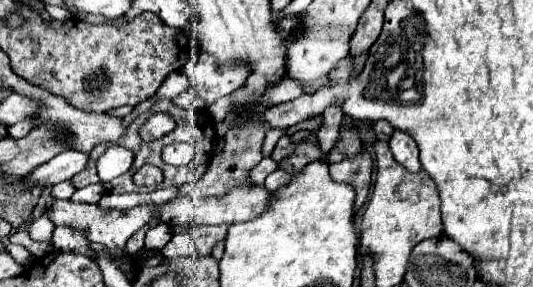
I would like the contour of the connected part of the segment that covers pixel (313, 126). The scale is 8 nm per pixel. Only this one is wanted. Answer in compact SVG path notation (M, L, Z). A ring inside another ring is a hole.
M312 118L312 119L302 121L300 123L298 123L297 125L294 125L293 127L290 127L286 131L286 134L292 135L295 132L300 131L300 130L307 130L310 132L313 132L313 131L316 132L321 128L321 126L322 126L322 123L317 118Z

